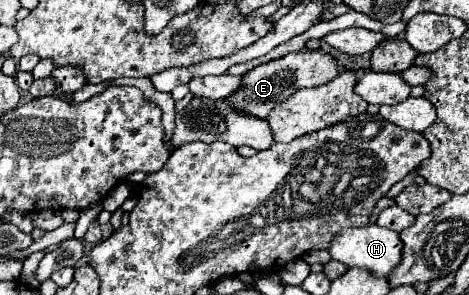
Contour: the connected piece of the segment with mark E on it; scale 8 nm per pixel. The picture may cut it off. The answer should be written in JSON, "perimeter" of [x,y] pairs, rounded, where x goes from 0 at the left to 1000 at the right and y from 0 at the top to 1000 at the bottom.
{"perimeter":[[[646,159],[633,180],[612,180],[595,200],[557,214],[548,227],[539,227],[535,241],[527,241],[518,254],[518,295],[510,295],[510,308],[501,308],[501,322],[488,322],[484,336],[475,336],[480,349],[488,349],[493,363],[501,363],[501,376],[518,376],[535,397],[552,397],[552,403],[569,403],[569,390],[608,336],[616,336],[629,308],[638,302],[663,302],[689,281],[701,281],[706,268],[714,268],[727,247],[727,227],[719,214],[719,200],[710,200],[701,180],[693,180],[689,166],[659,166]]]}

